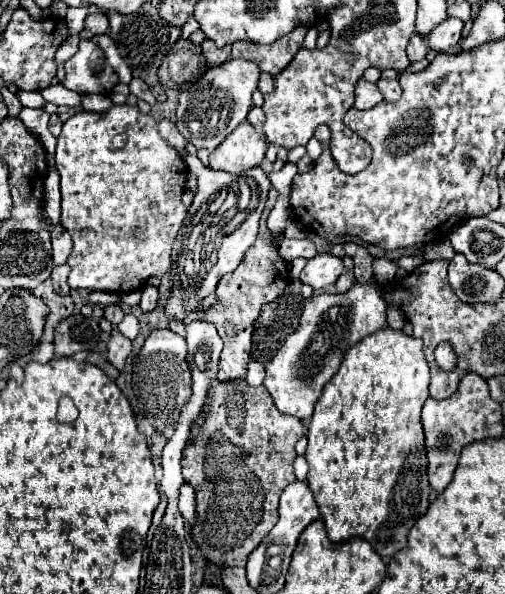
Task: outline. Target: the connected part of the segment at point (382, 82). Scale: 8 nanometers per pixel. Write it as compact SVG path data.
M380 78L376 84L378 84L378 88L382 88L382 94L384 94L386 102L392 102L396 96L400 96L400 84L398 84L396 78L392 78L392 80Z

